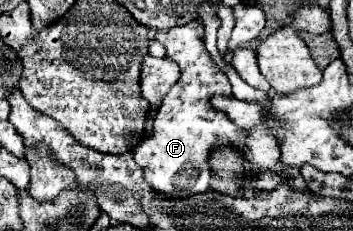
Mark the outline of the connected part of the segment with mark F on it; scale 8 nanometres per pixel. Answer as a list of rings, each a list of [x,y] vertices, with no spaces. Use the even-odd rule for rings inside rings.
[[[199,20],[189,22],[181,28],[171,28],[169,32],[157,32],[155,40],[159,40],[167,56],[181,66],[179,82],[167,92],[163,104],[155,116],[153,136],[145,138],[139,146],[133,148],[135,162],[145,170],[145,180],[157,194],[165,194],[167,198],[187,198],[193,194],[201,194],[209,188],[209,154],[215,146],[235,146],[241,150],[243,158],[251,162],[251,170],[285,170],[279,160],[279,144],[263,126],[255,126],[251,136],[235,134],[235,124],[223,114],[211,108],[209,98],[215,94],[231,94],[231,84],[227,76],[217,68],[217,64],[209,58],[203,44],[203,24]]]

